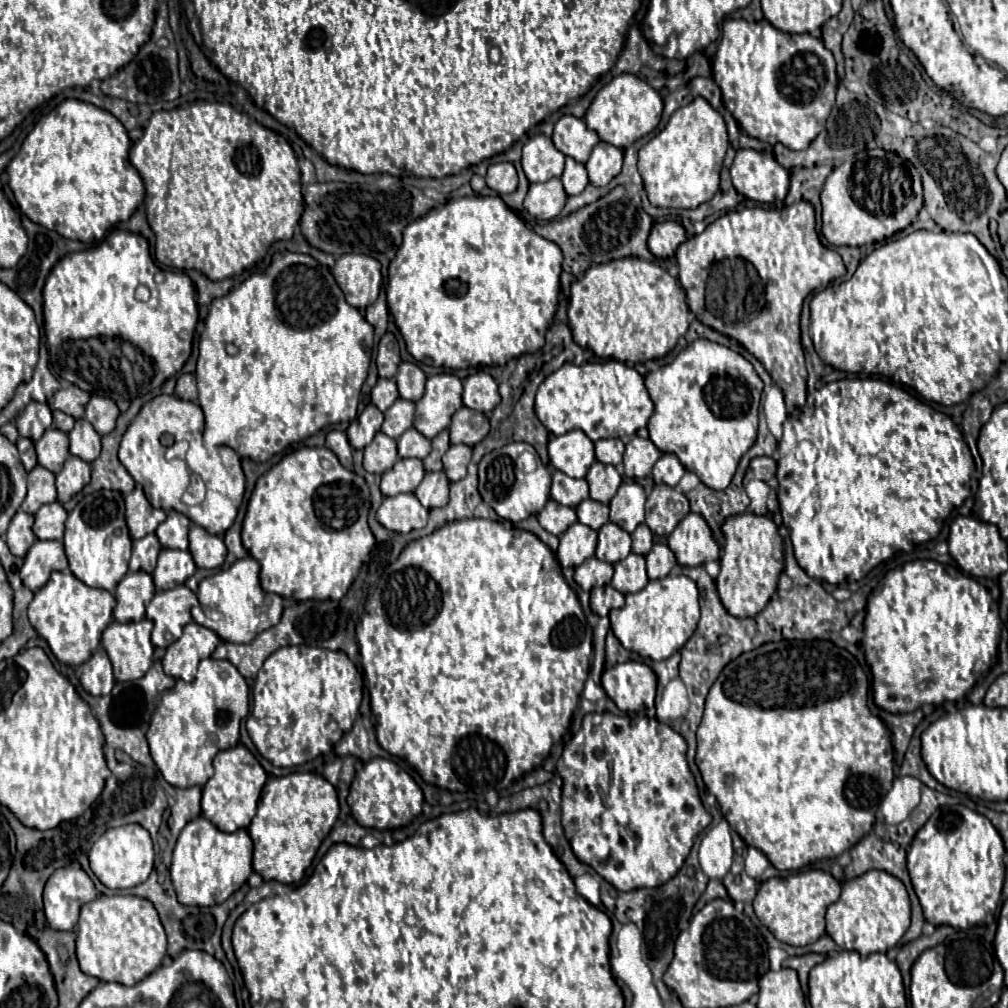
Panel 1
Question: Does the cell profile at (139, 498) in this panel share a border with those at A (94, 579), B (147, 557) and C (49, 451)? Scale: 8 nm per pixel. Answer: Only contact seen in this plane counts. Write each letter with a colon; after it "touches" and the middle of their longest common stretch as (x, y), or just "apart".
A: touches (124, 519)
B: touches (146, 535)
C: apart

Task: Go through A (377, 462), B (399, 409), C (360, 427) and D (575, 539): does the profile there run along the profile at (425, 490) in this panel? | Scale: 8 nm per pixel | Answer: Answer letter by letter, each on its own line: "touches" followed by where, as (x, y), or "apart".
A: apart
B: apart
C: apart
D: apart

